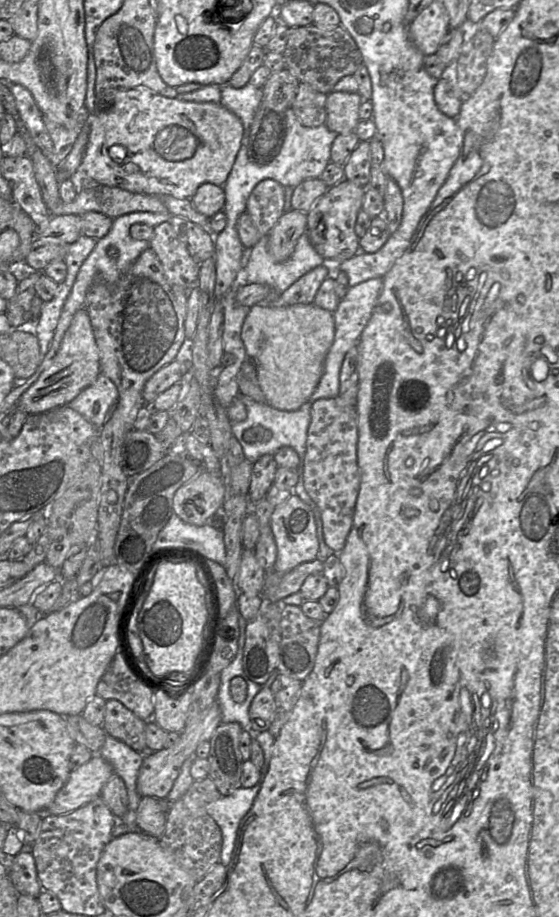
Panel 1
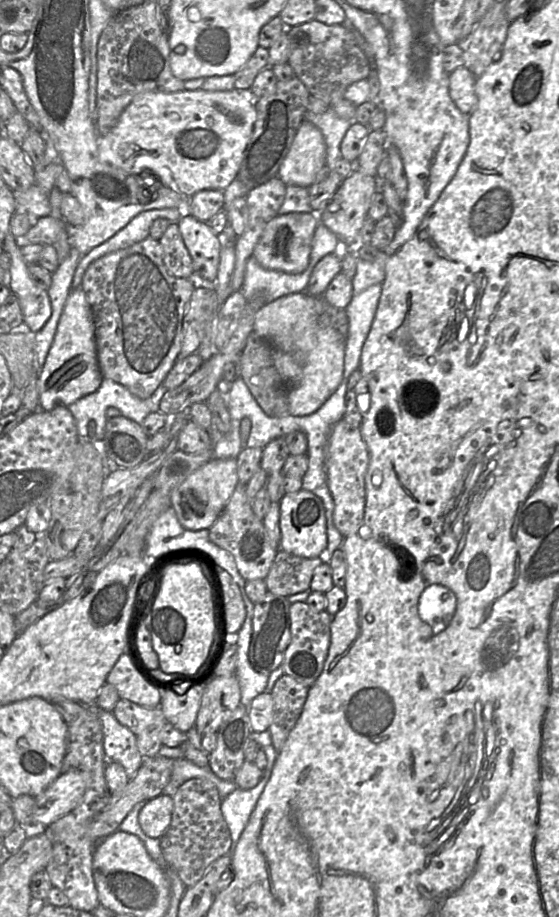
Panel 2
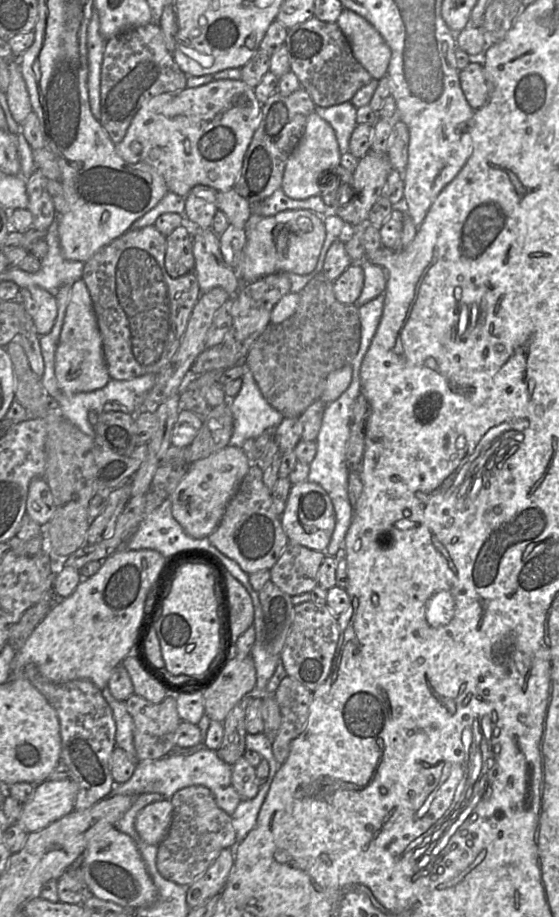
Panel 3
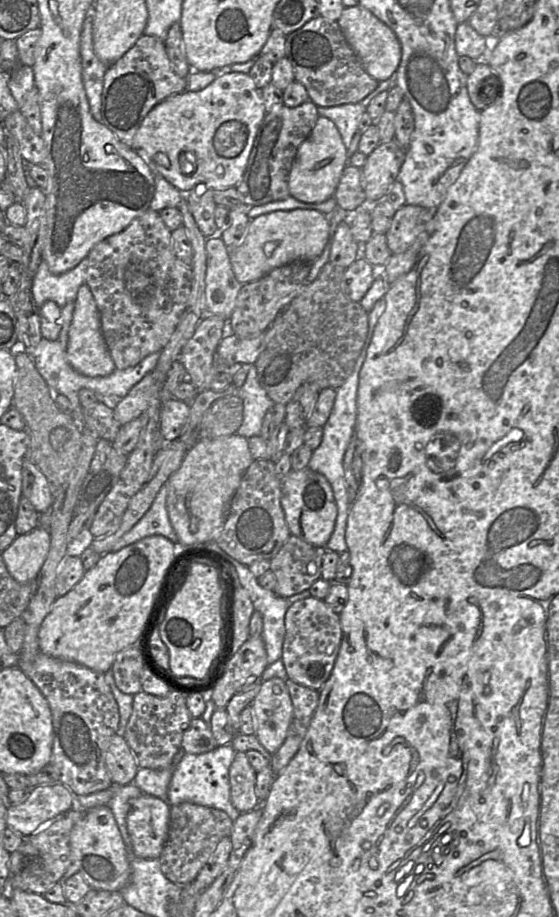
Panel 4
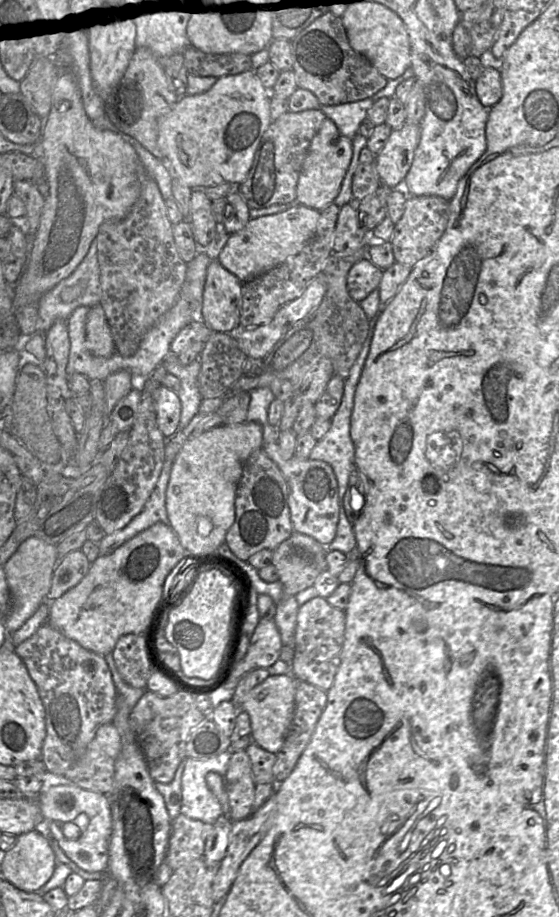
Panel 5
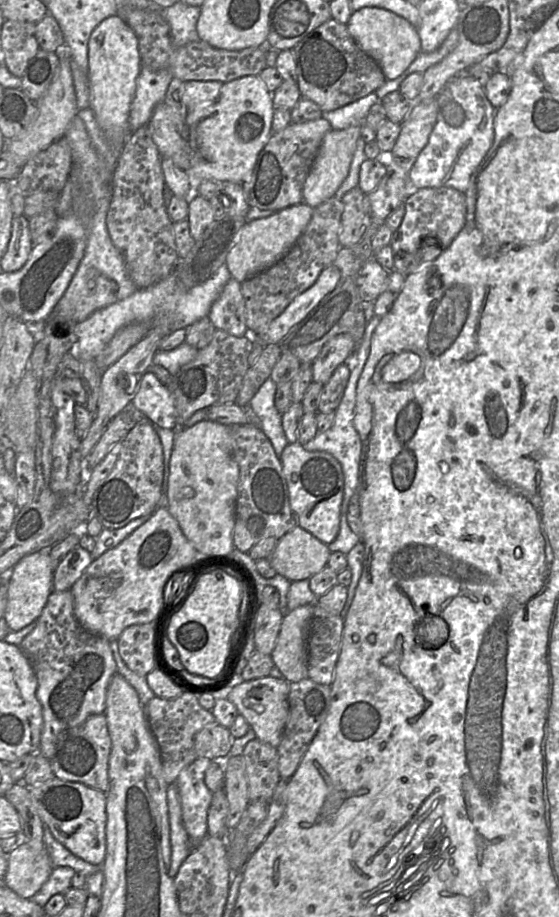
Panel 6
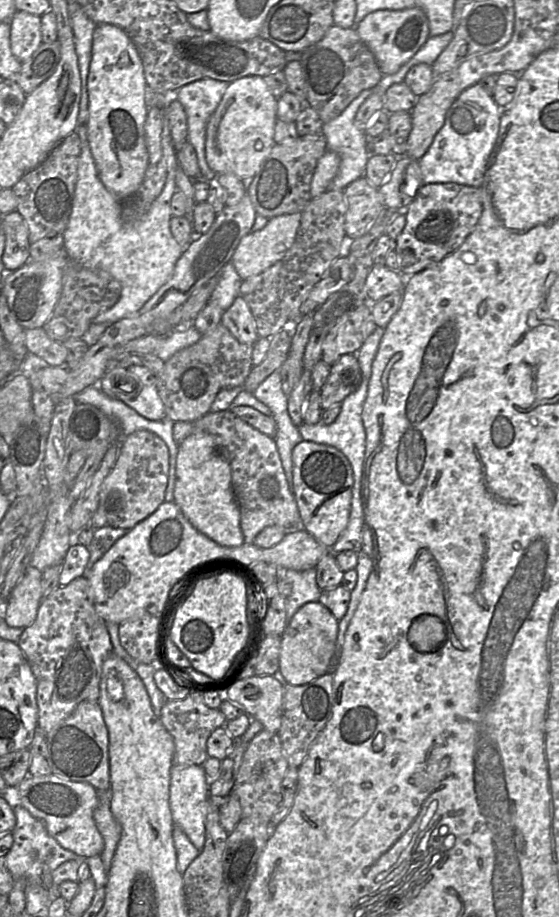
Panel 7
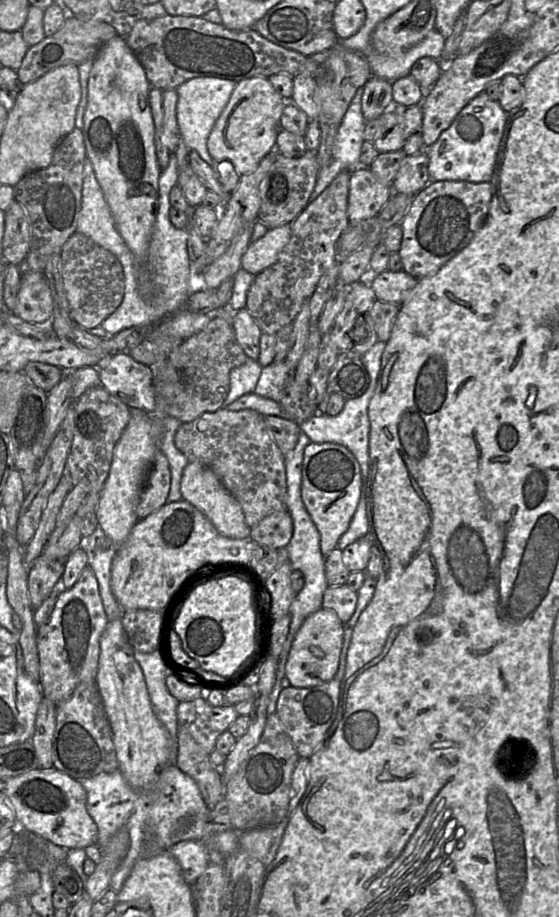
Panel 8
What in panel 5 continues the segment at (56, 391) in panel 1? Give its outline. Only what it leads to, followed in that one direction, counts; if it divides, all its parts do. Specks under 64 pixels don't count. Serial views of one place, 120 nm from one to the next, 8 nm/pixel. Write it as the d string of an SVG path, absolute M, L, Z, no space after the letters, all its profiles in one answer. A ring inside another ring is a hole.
M100 304L90 307L87 314L86 347L99 357L110 357L115 352L112 333Z

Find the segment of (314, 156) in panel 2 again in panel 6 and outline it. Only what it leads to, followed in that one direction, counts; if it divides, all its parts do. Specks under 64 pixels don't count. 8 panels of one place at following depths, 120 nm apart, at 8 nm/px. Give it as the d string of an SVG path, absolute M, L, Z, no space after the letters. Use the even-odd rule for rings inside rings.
M355 124L342 130L329 130L319 147L318 153L304 182L303 202L312 208L333 197L346 179L355 152L357 140L360 138L362 124Z

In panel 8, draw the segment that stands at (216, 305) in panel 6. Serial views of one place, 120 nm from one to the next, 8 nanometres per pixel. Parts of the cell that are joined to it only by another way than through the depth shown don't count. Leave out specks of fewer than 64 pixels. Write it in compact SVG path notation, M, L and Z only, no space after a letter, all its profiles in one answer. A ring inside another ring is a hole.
M246 308L234 313L231 326L244 353L250 359L257 361L262 332Z

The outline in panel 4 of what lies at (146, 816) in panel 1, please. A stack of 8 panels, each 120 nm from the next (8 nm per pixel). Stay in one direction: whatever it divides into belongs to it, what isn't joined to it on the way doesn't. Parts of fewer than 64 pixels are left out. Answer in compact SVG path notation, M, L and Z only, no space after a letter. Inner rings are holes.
M147 793L129 799L126 824L136 856L159 858L168 837L170 807Z

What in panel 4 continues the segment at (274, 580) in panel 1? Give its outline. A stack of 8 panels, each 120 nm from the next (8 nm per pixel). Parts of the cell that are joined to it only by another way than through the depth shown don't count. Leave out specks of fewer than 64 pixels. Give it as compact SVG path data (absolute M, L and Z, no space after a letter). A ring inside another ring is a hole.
M290 535L289 539L271 559L270 571L277 579L278 596L289 598L311 586L321 577L326 547L316 547Z

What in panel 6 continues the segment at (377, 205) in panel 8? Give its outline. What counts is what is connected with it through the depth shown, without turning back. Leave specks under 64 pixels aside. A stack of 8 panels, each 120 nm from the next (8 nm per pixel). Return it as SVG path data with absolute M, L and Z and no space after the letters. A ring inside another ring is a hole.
M357 186L342 198L339 243L341 247L357 244L372 223L368 196Z

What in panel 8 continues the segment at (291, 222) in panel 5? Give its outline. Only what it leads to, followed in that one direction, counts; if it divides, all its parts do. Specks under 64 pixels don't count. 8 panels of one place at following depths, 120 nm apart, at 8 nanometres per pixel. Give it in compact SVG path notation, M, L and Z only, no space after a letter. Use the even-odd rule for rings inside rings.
M292 223L268 229L264 236L251 242L241 258L241 268L258 275L273 265L291 237Z

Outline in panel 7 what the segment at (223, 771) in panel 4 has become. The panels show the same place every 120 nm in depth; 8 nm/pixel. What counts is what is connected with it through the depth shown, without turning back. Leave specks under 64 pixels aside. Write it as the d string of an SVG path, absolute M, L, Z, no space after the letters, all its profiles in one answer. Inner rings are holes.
M173 764L169 798L172 820L199 851L206 840L209 786L203 765Z

